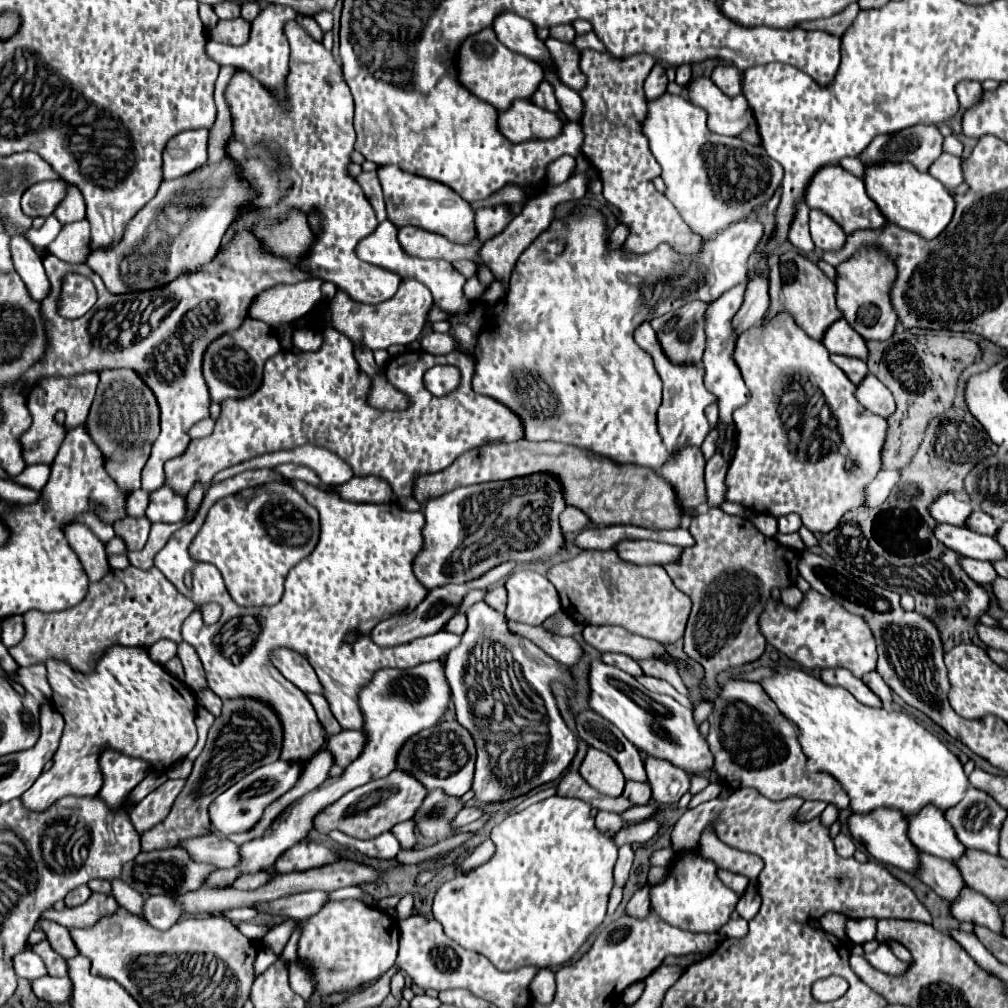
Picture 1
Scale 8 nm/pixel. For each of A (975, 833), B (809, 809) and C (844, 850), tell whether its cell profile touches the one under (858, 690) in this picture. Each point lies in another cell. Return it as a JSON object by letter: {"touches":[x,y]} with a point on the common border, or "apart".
{"A":"apart","B":"apart","C":"apart"}

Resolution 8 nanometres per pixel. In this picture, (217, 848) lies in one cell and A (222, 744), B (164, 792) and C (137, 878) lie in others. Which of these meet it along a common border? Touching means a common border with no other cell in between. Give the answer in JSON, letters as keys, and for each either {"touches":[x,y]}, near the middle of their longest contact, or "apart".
{"A":{"touches":[193,837]},"B":"apart","C":{"touches":[195,859]}}

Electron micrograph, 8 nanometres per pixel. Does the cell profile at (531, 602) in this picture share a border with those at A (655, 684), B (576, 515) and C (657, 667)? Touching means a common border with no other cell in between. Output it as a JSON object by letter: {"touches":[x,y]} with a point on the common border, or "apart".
{"A":"apart","B":"apart","C":"apart"}

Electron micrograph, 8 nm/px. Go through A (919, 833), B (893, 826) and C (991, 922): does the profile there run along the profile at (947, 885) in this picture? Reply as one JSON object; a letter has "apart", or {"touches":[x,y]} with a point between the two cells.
{"A":{"touches":[936,856]},"B":{"touches":[920,858]},"C":{"touches":[958,894]}}

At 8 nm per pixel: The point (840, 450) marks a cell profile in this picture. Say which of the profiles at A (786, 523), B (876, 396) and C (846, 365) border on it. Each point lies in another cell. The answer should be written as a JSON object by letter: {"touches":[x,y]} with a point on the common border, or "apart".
{"A":{"touches":[791,513]},"B":{"touches":[865,407]},"C":{"touches":[841,370]}}

